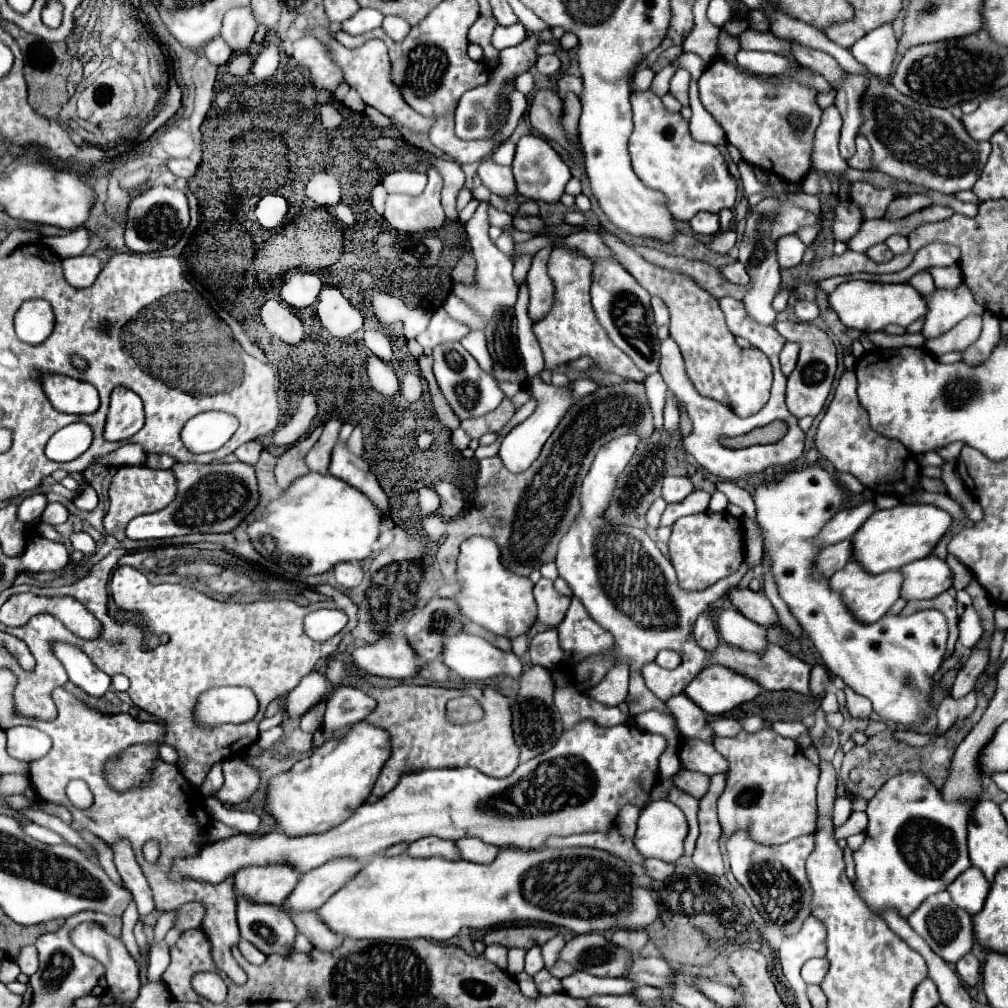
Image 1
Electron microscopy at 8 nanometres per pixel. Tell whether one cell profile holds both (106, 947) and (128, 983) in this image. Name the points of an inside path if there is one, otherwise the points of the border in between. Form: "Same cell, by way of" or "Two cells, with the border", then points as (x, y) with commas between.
Same cell, by way of (112, 968)

